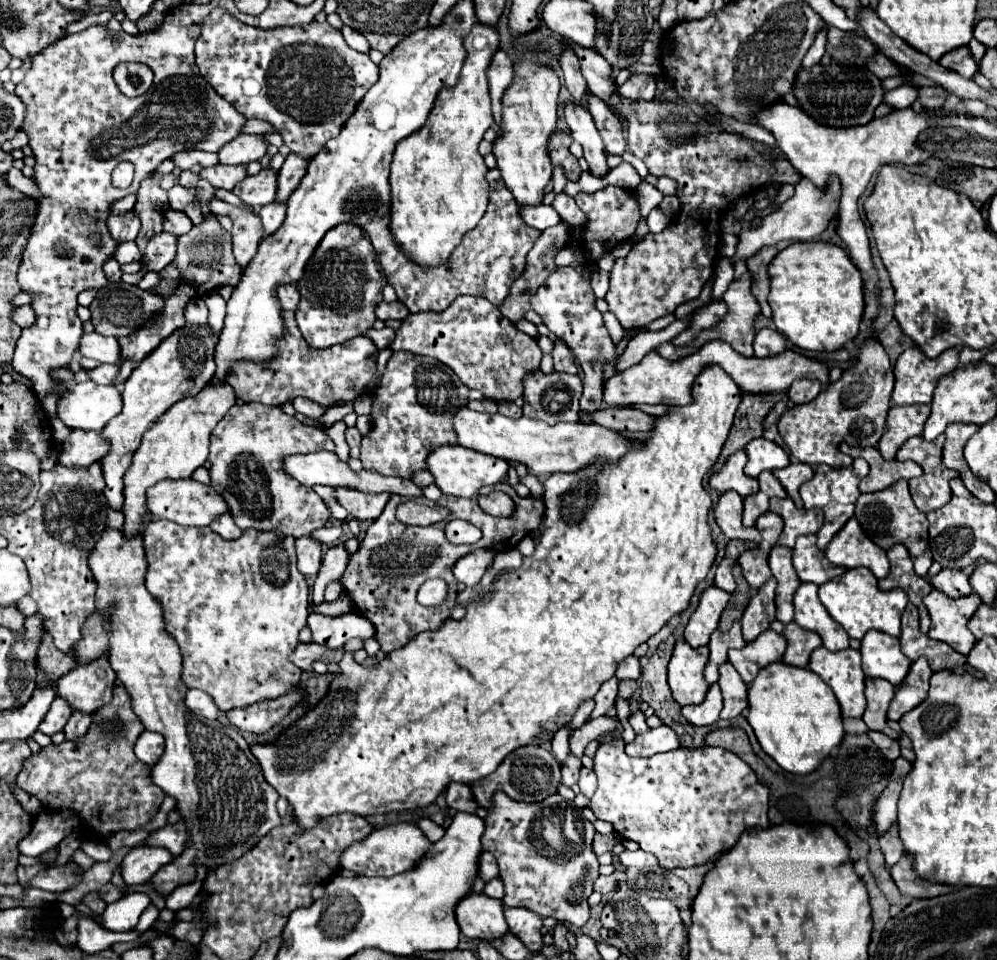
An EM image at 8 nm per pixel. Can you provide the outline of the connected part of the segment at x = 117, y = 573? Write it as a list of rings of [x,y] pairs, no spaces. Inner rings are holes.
[[[105,529],[105,535],[97,541],[95,549],[89,557],[89,569],[97,581],[97,593],[95,593],[95,605],[97,611],[105,619],[105,627],[109,631],[109,661],[113,671],[117,673],[117,679],[127,687],[131,699],[133,699],[133,711],[149,731],[157,731],[165,737],[165,753],[161,759],[153,765],[153,783],[157,783],[167,795],[177,799],[177,809],[183,815],[183,821],[189,829],[189,843],[185,851],[173,859],[173,863],[163,865],[149,883],[155,887],[159,895],[169,895],[177,885],[185,885],[195,881],[195,869],[193,863],[205,863],[213,869],[221,863],[229,863],[243,855],[243,851],[249,851],[263,835],[267,835],[273,827],[281,823],[281,817],[277,813],[277,799],[279,793],[265,781],[259,761],[249,751],[247,741],[241,737],[239,731],[235,731],[229,725],[223,725],[221,721],[209,721],[199,719],[197,715],[191,715],[183,703],[183,695],[187,687],[181,681],[181,653],[167,635],[165,623],[163,623],[163,607],[159,607],[159,601],[153,599],[153,595],[145,587],[145,573],[147,573],[147,559],[143,549],[141,535],[135,535],[127,539],[117,529]]]

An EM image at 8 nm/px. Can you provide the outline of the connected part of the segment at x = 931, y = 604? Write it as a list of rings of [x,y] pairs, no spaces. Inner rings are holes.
[[[933,589],[925,599],[923,599],[929,615],[931,615],[931,629],[929,637],[937,641],[945,641],[949,647],[955,651],[967,655],[971,647],[975,645],[975,637],[967,629],[967,621],[979,607],[981,599],[979,595],[971,593],[967,597],[951,599],[943,595],[941,591]]]

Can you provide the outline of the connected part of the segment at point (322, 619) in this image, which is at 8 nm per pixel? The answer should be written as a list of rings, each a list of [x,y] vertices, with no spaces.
[[[309,613],[309,627],[313,631],[313,641],[329,649],[343,647],[353,637],[369,639],[375,635],[375,625],[359,613],[345,613],[337,617]]]

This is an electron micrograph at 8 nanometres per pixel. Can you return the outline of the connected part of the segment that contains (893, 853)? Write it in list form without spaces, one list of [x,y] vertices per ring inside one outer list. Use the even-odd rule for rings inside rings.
[[[897,821],[879,837],[881,851],[885,855],[887,865],[895,865],[903,857],[903,841],[899,839],[899,825]]]

